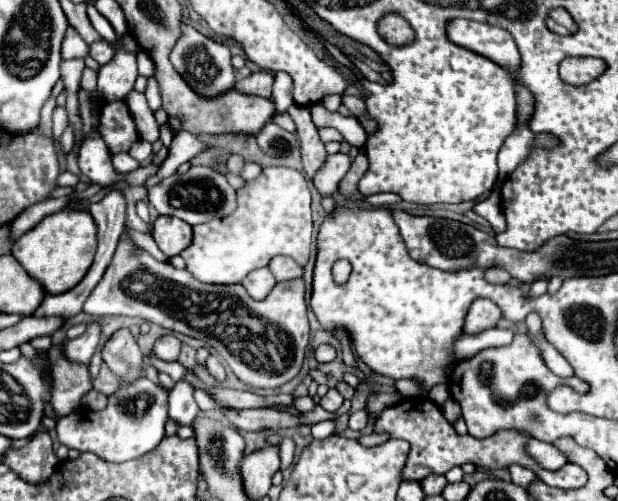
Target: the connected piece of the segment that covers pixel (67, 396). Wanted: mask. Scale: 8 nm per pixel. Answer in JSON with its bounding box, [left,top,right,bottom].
[48,346,92,418]

